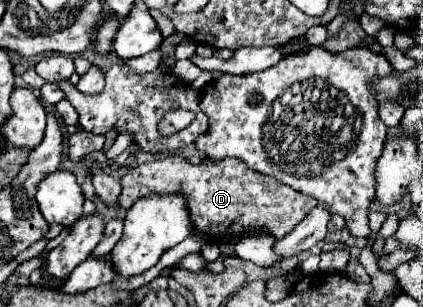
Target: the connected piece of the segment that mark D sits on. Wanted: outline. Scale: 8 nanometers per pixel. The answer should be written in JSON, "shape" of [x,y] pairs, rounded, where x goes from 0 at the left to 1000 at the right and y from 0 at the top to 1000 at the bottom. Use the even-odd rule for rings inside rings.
{"shape":[[[392,508],[312,547],[288,580],[288,606],[293,619],[284,671],[293,684],[303,684],[322,651],[350,632],[426,625],[440,645],[454,743],[473,756],[496,795],[515,795],[539,775],[567,775],[572,762],[610,749],[629,749],[652,782],[662,782],[747,664],[738,638],[700,625],[695,612],[657,593],[638,567],[615,567],[605,554],[591,554],[563,515],[530,515],[515,528],[482,515],[468,541],[459,541],[426,508]]]}

